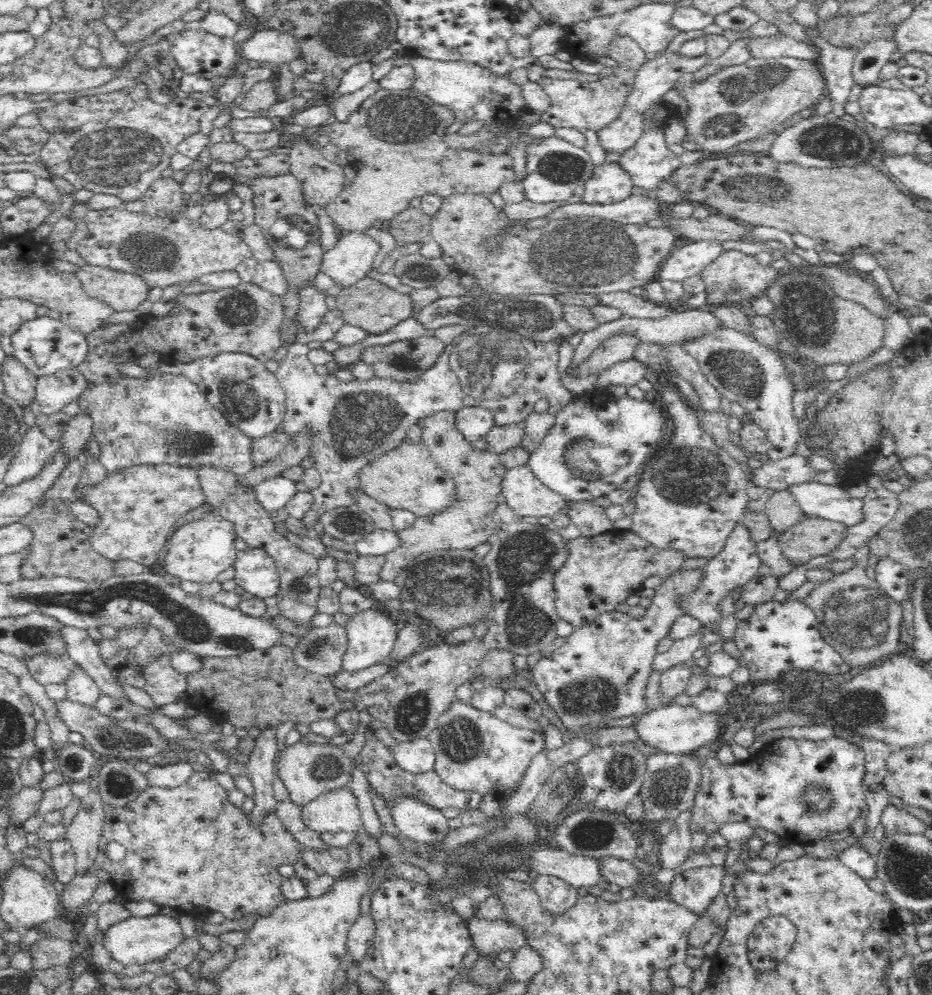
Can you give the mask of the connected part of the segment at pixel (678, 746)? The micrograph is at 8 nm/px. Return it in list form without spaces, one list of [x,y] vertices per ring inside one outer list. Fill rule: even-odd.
[[[670,703],[639,717],[633,728],[638,740],[646,746],[652,746],[656,752],[682,754],[698,750],[714,742],[721,734],[722,722],[728,721],[728,717],[729,713],[724,716],[721,712],[703,714],[693,705],[682,707],[676,703]]]

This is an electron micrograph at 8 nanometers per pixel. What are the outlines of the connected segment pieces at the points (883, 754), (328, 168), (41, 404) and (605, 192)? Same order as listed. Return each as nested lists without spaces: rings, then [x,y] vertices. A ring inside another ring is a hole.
[[[869,739],[857,741],[858,748],[862,749],[865,760],[864,782],[867,785],[883,785],[886,778],[887,758],[891,748],[883,742]]]
[[[299,137],[295,145],[287,150],[290,164],[290,174],[300,183],[300,191],[306,203],[313,206],[326,207],[332,200],[342,192],[345,183],[345,176],[342,166],[330,162],[321,155],[321,148],[315,143],[308,143],[308,139]]]
[[[77,368],[39,377],[35,386],[34,407],[47,415],[60,412],[66,404],[79,399],[87,383],[84,374]]]
[[[620,162],[596,166],[592,177],[584,185],[583,204],[614,204],[630,198],[636,191]]]

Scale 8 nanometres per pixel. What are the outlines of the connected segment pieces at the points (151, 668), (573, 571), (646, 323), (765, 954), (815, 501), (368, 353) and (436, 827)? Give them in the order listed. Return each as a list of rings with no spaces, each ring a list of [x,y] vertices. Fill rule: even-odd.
[[[174,649],[150,664],[142,673],[146,680],[145,691],[157,706],[179,702],[180,696],[187,690],[187,677],[167,662],[171,654],[174,654]]]
[[[610,529],[602,534],[587,537],[578,536],[569,540],[568,549],[570,556],[566,564],[558,570],[554,576],[554,588],[556,589],[555,609],[560,618],[572,624],[574,628],[588,624],[599,614],[616,609],[627,598],[643,588],[643,582],[650,576],[666,578],[680,571],[684,556],[672,549],[654,548],[647,540],[638,536],[631,530]]]
[[[693,309],[686,310],[686,312],[671,312],[668,316],[662,316],[662,318],[632,318],[630,316],[623,315],[618,320],[612,322],[599,324],[594,330],[583,332],[584,335],[581,338],[580,343],[573,352],[573,358],[567,372],[573,376],[573,370],[594,350],[602,347],[602,344],[608,338],[618,335],[630,335],[639,340],[639,342],[652,342],[660,345],[682,345],[688,344],[688,342],[694,342],[702,336],[708,336],[708,334],[714,334],[714,331],[719,329],[726,329],[727,327],[709,310]]]
[[[784,915],[762,919],[747,941],[747,953],[754,968],[773,969],[792,949],[797,938],[797,928]]]
[[[815,481],[788,488],[801,511],[808,514],[854,526],[864,522],[863,500],[853,498],[846,489]]]
[[[431,333],[418,338],[397,340],[385,345],[370,345],[361,350],[360,361],[369,364],[378,378],[394,379],[397,381],[414,382],[426,370],[430,370],[445,350],[445,344]]]
[[[401,799],[391,815],[400,833],[421,843],[423,847],[446,838],[452,829],[449,818],[440,810],[414,799]]]

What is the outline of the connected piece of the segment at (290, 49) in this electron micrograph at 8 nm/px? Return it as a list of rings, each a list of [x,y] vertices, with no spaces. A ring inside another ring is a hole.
[[[259,27],[238,49],[237,56],[239,59],[270,62],[280,66],[300,59],[301,48],[290,33]]]

